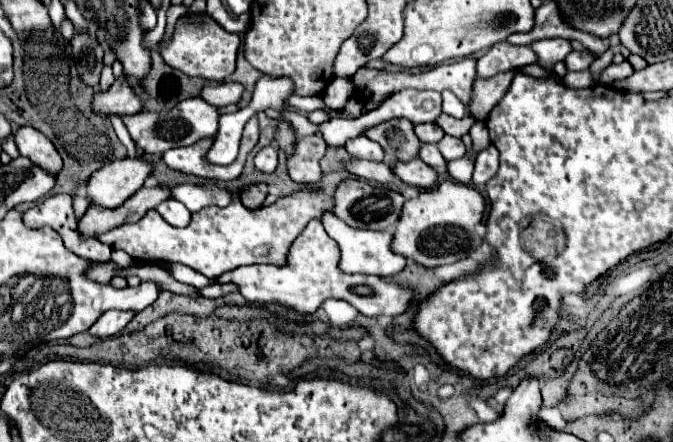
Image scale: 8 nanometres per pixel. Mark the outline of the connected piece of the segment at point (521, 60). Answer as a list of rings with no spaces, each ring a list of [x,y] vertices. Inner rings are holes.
[[[508,42],[494,44],[484,56],[478,58],[478,76],[490,78],[498,72],[506,72],[512,68],[536,64],[536,54],[530,46],[512,46]]]

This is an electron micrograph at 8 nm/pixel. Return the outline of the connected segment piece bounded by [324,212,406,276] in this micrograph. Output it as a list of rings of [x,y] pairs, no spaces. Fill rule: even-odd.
[[[324,214],[324,228],[328,232],[330,238],[334,238],[342,250],[342,258],[340,258],[340,270],[348,272],[348,274],[374,274],[374,276],[392,276],[398,274],[400,270],[404,270],[406,266],[406,258],[392,252],[390,242],[392,242],[392,232],[384,230],[384,232],[376,232],[376,230],[358,230],[352,228],[348,224],[344,224],[338,216],[334,214]]]

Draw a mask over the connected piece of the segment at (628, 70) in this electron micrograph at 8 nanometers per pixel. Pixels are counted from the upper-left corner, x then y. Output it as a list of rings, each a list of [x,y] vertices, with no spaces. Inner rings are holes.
[[[625,60],[621,64],[611,64],[601,74],[600,82],[606,85],[611,85],[618,79],[625,79],[634,73],[634,68]]]

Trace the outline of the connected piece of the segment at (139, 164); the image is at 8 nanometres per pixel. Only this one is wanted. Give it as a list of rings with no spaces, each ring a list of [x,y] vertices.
[[[122,158],[106,164],[94,172],[88,180],[88,198],[94,206],[116,208],[122,206],[136,190],[142,188],[144,180],[152,174],[154,166],[142,158]]]

